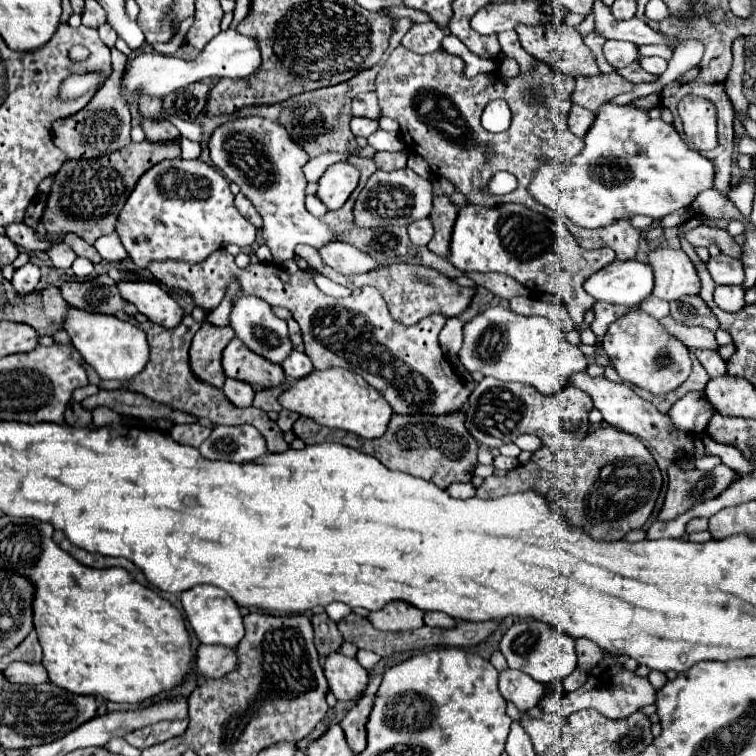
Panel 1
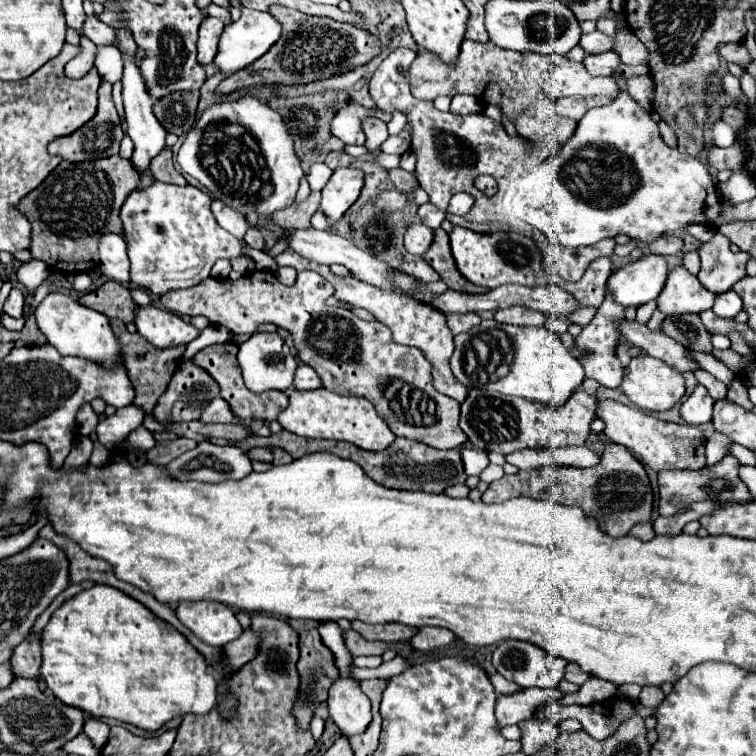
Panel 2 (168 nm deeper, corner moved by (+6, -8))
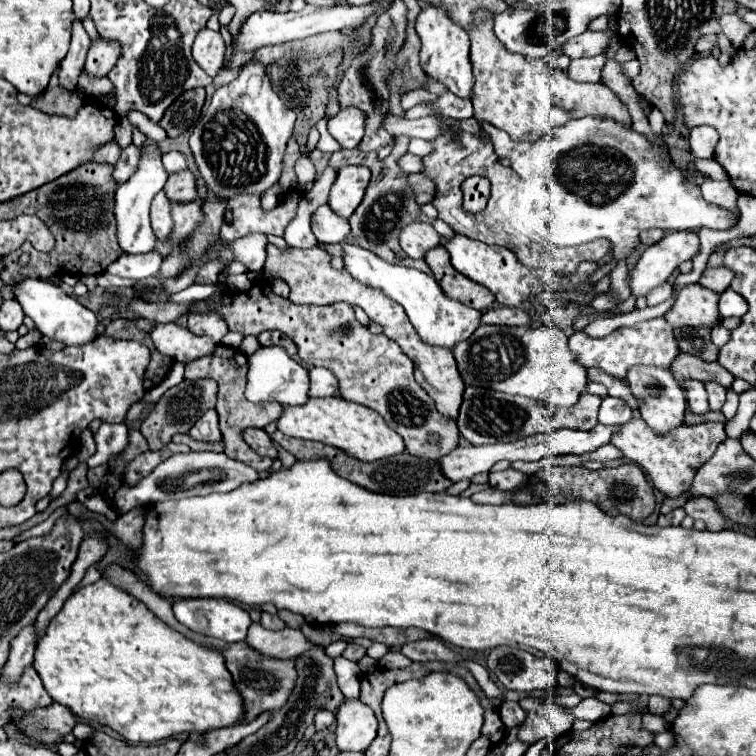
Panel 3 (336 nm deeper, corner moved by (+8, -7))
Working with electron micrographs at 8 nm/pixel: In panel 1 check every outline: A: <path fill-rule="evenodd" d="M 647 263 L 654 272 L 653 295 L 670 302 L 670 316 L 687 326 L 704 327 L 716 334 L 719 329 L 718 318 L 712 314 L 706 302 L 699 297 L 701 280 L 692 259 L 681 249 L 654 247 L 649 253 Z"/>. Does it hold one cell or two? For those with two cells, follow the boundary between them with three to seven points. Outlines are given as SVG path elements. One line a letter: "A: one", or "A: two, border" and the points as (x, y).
A: two, border (698, 295), (685, 295), (670, 302)

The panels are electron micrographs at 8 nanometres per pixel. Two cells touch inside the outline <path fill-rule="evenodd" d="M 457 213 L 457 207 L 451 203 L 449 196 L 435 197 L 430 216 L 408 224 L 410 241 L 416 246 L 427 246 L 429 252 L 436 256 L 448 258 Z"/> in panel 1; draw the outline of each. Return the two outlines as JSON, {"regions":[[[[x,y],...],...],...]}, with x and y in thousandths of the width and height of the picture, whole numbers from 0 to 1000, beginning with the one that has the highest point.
{"regions":[[[[594,259],[575,261],[567,290],[574,300],[573,316],[565,324],[567,333],[577,339],[593,341],[599,298],[604,290],[604,274],[597,269]]],[[[567,287],[546,292],[538,299],[538,308],[542,319],[550,325],[565,325],[573,316],[574,300]]]]}

